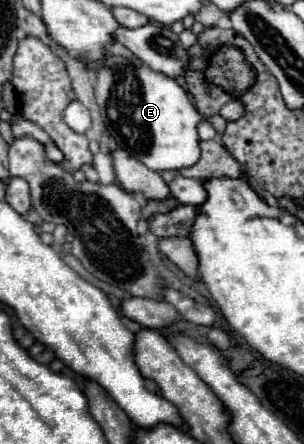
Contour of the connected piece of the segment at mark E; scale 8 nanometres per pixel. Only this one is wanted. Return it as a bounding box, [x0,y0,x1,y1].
[95,55,207,171]

